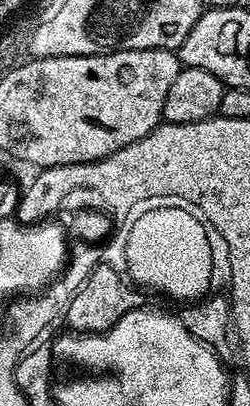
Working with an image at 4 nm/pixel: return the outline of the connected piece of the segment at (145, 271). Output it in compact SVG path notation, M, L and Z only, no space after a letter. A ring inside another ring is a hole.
M161 207L131 223L127 233L124 268L130 282L186 303L198 302L210 292L212 258L203 219L195 217L190 210Z

